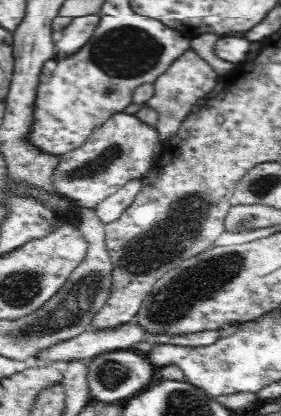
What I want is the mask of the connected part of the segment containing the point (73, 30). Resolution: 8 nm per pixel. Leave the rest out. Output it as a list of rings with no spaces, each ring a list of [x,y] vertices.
[[[81,16],[72,18],[65,28],[53,34],[53,41],[56,45],[55,56],[70,56],[71,53],[79,52],[87,41],[93,36],[100,16]]]

